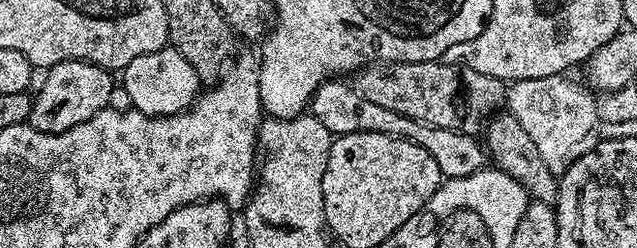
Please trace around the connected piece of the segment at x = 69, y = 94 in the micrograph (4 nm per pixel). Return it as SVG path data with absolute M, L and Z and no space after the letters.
M64 60L48 69L44 76L45 81L42 82L41 89L38 90L37 96L35 92L32 97L33 108L29 111L27 121L35 130L43 130L44 132L71 130L71 126L79 126L79 122L87 122L87 118L91 118L95 114L99 114L99 110L109 107L111 90L115 86L115 76L108 68L100 68L97 64L86 60Z

